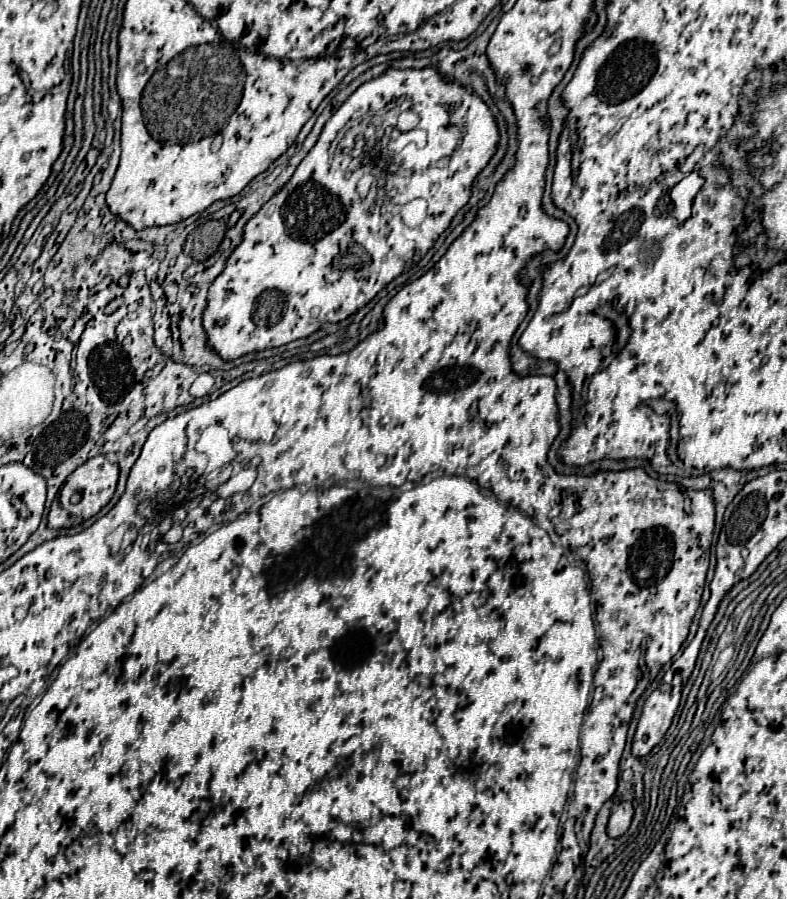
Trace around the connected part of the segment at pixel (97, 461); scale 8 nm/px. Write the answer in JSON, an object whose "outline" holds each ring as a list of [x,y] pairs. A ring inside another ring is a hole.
{"outline":[[[95,456],[91,460],[87,460],[85,464],[81,464],[77,470],[73,470],[65,484],[61,486],[59,494],[55,496],[51,508],[49,508],[49,528],[71,528],[77,526],[89,518],[93,518],[113,496],[115,486],[117,486],[117,478],[119,478],[119,466],[111,464],[105,456]]]}

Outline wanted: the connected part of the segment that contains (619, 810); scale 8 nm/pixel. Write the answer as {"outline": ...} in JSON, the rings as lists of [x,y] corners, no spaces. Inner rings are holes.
{"outline":[[[619,802],[611,808],[611,816],[609,816],[609,824],[607,824],[607,834],[611,838],[617,838],[621,836],[629,824],[631,824],[631,818],[633,818],[633,806],[631,802]]]}

